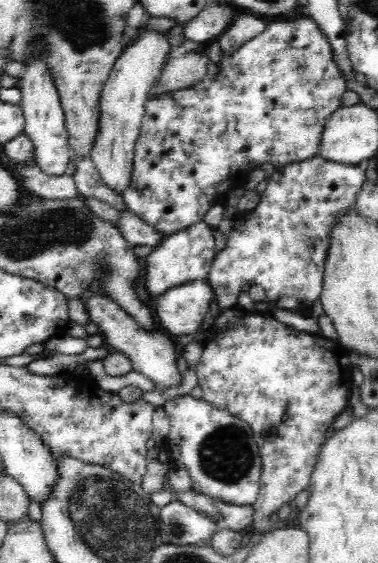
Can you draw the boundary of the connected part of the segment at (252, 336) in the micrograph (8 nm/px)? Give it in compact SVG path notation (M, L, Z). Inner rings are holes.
M234 306L232 308L220 308L218 316L213 321L212 326L208 331L203 332L203 350L201 353L200 361L195 369L198 376L197 384L200 385L203 392L203 399L208 401L214 407L228 411L232 416L240 417L254 436L254 440L258 445L258 450L261 458L261 479L259 495L256 502L253 504L253 532L270 532L273 528L273 523L270 521L270 514L277 512L282 504L288 503L295 496L303 490L309 488L309 478L313 473L313 468L317 463L317 456L319 455L319 448L326 440L326 431L332 426L334 419L342 414L345 410L350 410L350 399L352 384L352 368L354 366L351 361L352 356L348 349L340 345L336 340L328 339L322 334L310 334L302 332L301 330L294 330L288 324L276 320L270 314L257 314L252 310L245 310L243 307Z

